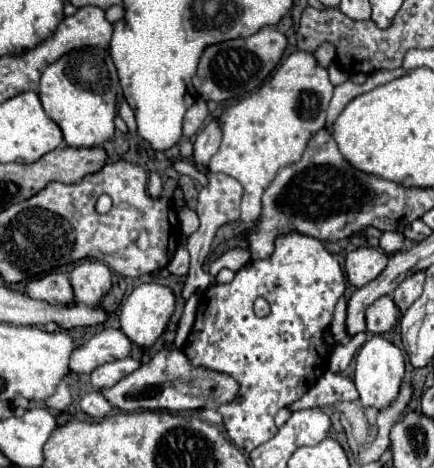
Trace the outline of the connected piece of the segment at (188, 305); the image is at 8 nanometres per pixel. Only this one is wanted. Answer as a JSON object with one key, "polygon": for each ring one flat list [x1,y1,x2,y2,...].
{"polygon":[[193,294,185,303,183,314,178,324,176,338,173,343,177,348,182,348,190,335,199,304,199,297]]}

